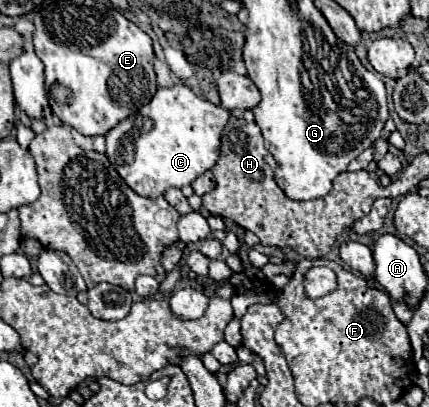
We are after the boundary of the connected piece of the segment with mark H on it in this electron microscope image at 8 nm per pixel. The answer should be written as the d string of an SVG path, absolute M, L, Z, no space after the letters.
M231 114L223 136L221 136L221 156L211 168L217 186L203 196L203 208L225 220L239 224L259 236L263 246L289 246L303 258L323 258L337 236L351 228L357 220L369 214L373 202L381 198L381 186L365 172L341 172L327 196L303 202L303 212L299 202L289 202L283 190L275 184L275 158L263 146L261 130L255 122L245 122Z

